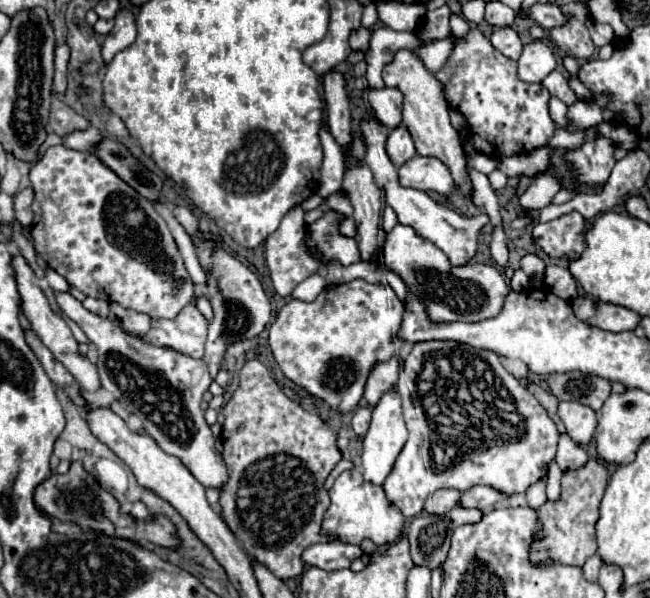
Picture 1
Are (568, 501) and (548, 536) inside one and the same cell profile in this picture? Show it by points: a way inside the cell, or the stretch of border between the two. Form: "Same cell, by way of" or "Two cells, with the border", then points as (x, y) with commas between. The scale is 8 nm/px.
Same cell, by way of (567, 539)

